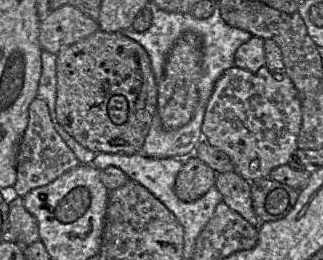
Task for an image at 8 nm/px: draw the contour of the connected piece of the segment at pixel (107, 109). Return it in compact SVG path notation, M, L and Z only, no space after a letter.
M98 30L56 54L56 77L56 120L77 142L95 153L142 152L153 117L158 113L158 83L142 45L120 32Z

